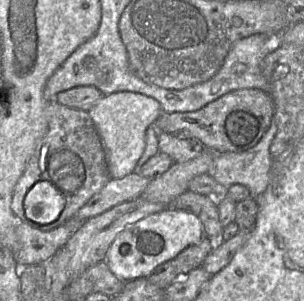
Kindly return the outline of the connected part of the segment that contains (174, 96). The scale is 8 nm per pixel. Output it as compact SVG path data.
M255 34L234 43L229 50L221 68L208 81L190 86L181 90L165 89L144 82L132 72L126 71L124 77L115 77L114 80L99 84L104 95L117 92L134 92L151 97L159 102L165 113L198 111L207 104L223 95L245 88L256 88L270 95L271 87L262 73L264 58L284 43L280 43L280 35Z

